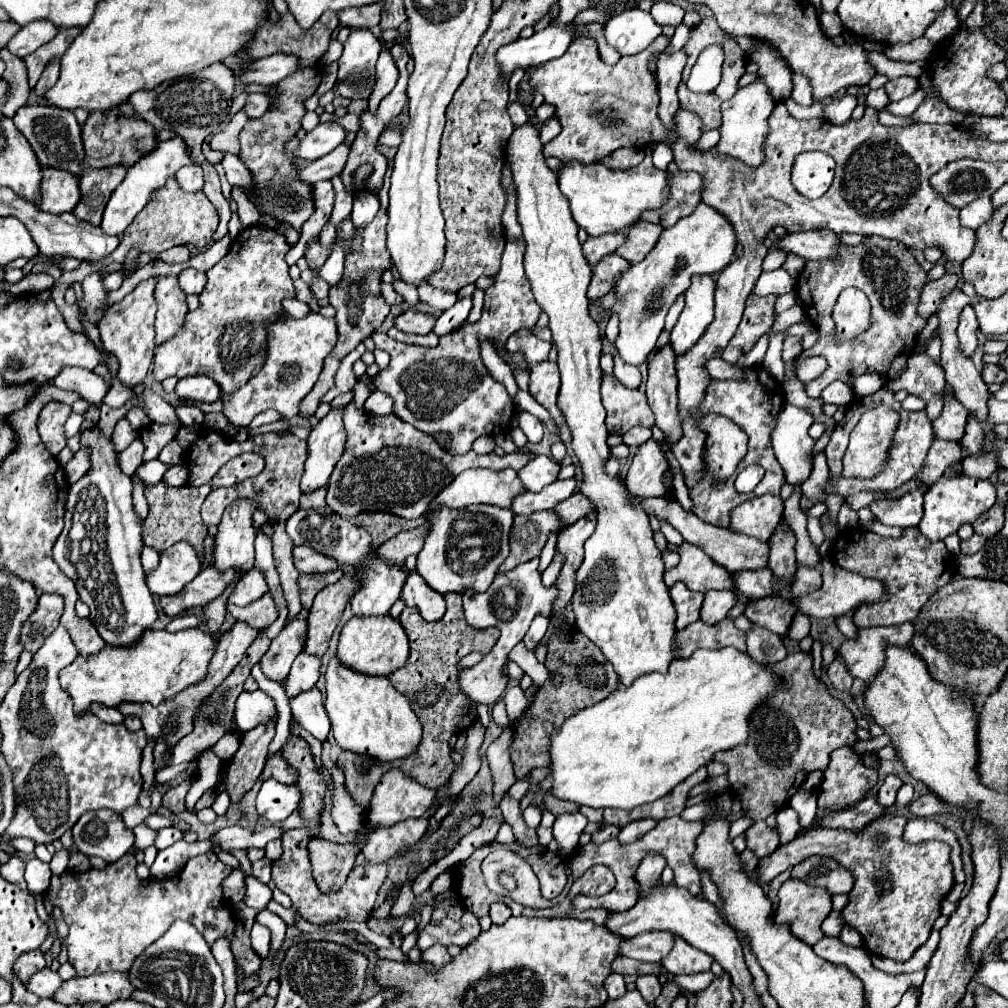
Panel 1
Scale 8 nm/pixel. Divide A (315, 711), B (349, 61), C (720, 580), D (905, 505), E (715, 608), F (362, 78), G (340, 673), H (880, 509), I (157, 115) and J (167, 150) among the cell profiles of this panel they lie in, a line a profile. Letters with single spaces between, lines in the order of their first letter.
A
B F
C
D H
E
G
I
J

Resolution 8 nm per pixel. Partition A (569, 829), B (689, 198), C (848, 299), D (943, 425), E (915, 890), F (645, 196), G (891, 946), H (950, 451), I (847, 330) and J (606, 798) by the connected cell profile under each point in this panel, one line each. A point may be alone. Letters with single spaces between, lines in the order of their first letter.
A
B
C I
D
E G
F
H
J

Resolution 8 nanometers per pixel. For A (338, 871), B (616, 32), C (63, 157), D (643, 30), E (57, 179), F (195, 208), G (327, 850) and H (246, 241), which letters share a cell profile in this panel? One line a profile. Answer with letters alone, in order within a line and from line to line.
A G
B D
C
E
F
H

